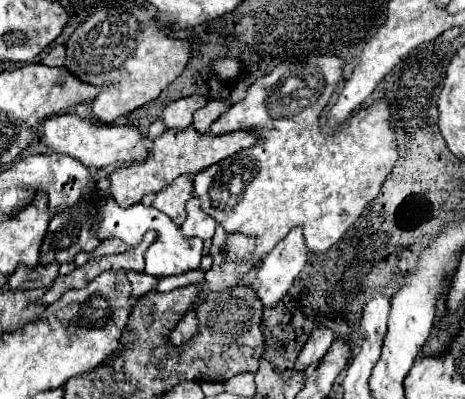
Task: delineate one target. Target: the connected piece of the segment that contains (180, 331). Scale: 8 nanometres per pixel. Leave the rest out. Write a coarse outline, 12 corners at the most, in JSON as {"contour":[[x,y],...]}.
{"contour":[[197,313],[183,317],[173,329],[171,343],[181,345],[197,333]]}

